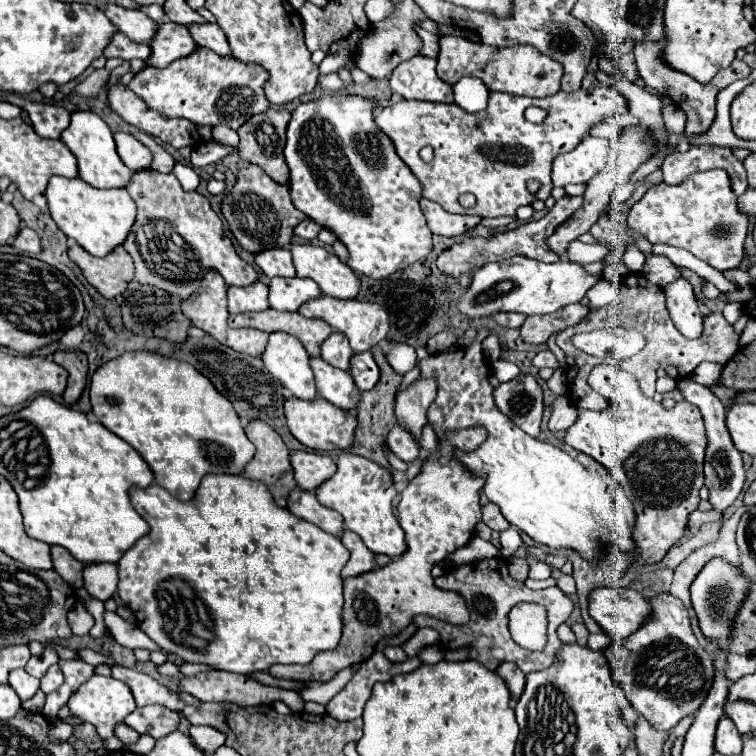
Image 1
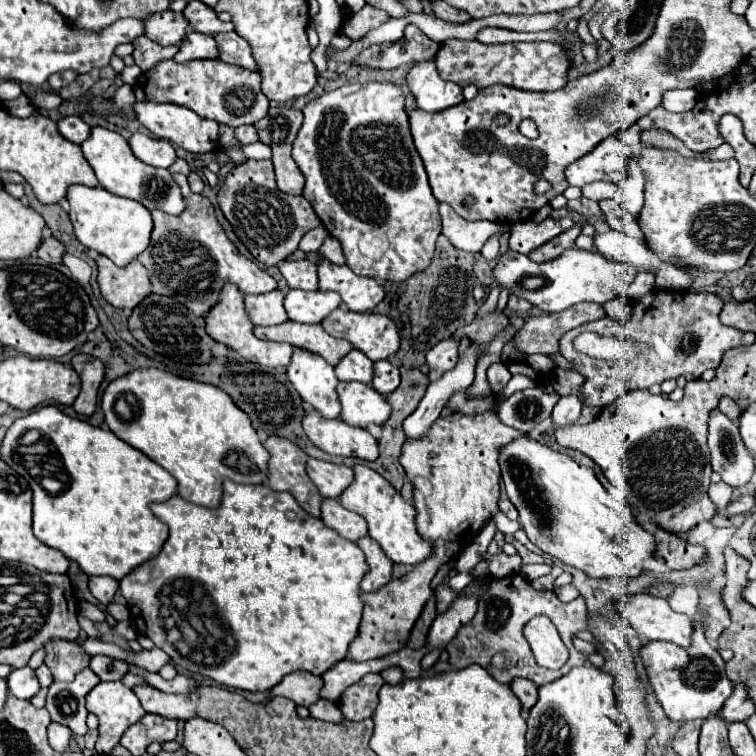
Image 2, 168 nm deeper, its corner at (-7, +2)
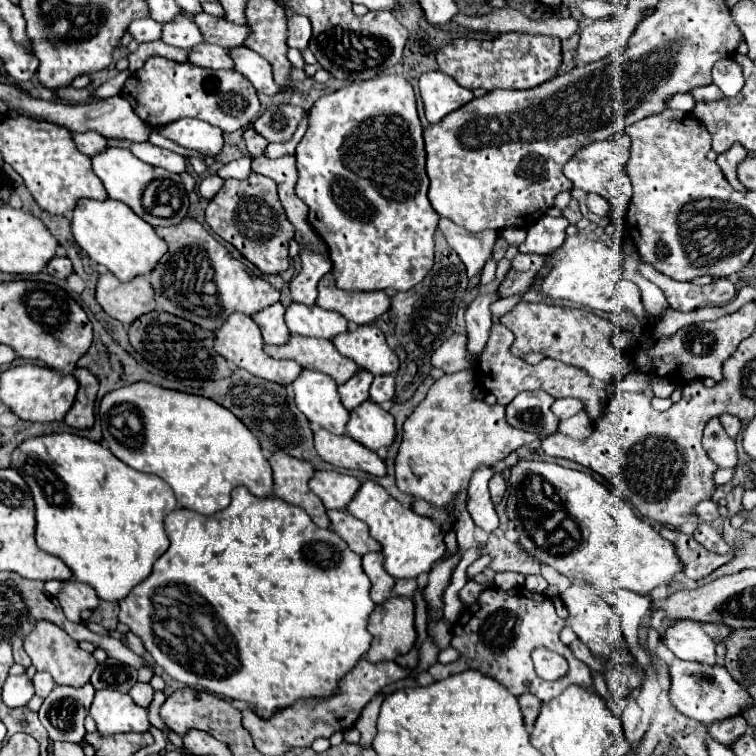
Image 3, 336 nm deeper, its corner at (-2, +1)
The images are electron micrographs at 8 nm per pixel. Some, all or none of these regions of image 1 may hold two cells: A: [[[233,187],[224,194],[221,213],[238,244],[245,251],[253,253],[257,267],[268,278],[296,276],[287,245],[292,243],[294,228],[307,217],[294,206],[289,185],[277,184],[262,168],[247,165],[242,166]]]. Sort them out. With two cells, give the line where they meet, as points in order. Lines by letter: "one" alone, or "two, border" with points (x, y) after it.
A: two, border (286, 247), (267, 247), (253, 253)

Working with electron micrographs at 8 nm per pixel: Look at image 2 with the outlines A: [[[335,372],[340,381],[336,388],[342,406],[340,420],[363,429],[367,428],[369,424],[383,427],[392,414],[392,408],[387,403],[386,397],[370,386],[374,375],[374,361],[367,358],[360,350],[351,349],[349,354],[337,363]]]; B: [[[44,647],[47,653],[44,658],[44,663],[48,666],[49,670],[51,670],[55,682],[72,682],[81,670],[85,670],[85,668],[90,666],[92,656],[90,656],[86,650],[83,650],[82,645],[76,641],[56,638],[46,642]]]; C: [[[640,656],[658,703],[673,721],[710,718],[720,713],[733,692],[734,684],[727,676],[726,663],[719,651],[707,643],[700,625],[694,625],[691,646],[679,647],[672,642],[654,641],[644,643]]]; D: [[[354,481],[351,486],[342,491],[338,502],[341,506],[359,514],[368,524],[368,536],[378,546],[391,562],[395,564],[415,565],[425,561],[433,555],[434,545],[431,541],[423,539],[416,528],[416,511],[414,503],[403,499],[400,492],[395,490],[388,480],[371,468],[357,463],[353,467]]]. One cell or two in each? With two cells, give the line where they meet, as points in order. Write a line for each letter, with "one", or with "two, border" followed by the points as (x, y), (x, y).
A: two, border (340, 381), (361, 381), (369, 385)
B: one
C: one
D: one

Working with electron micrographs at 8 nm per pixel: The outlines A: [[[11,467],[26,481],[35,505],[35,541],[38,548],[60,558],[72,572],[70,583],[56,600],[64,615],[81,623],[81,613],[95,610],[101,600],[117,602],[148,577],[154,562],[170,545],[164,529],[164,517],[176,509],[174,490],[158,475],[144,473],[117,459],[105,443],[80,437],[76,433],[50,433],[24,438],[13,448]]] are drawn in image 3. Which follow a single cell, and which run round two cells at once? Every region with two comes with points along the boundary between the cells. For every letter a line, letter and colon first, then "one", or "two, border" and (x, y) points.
A: two, border (72, 579), (87, 583), (100, 600)

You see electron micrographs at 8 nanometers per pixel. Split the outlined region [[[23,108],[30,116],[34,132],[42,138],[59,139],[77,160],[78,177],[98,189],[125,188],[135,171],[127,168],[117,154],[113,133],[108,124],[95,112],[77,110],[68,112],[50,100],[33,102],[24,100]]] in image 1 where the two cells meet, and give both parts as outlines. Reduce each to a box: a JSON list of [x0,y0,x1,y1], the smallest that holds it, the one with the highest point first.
[[23,99,70,139],[59,110,135,188]]

